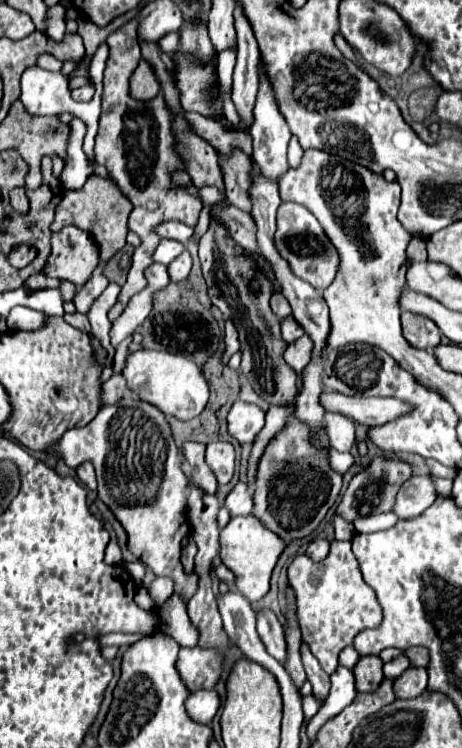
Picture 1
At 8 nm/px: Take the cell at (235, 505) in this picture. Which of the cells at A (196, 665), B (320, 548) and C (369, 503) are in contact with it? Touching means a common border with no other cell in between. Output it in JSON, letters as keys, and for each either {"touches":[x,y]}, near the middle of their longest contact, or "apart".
{"A":"apart","B":"apart","C":"apart"}

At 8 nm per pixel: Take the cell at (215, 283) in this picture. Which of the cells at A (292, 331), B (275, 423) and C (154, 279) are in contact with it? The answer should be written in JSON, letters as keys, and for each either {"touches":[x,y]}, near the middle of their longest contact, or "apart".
{"A":{"touches":[281,333]},"B":{"touches":[283,404]},"C":"apart"}

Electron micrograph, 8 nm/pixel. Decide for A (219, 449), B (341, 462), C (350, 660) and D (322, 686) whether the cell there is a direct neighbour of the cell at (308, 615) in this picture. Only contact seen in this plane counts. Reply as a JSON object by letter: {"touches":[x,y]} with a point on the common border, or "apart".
{"A":"apart","B":"apart","C":{"touches":[341,651]},"D":{"touches":[314,656]}}

